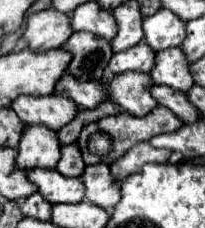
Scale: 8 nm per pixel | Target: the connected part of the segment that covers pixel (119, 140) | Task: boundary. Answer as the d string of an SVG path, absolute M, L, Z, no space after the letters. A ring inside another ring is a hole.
M155 107L151 113L147 113L147 115L143 115L143 117L127 117L127 113L119 113L119 115L109 115L109 117L105 117L105 119L101 119L97 125L95 125L95 123L87 125L87 127L81 131L77 145L79 145L81 153L83 153L85 165L93 165L93 163L99 163L99 161L105 161L107 165L111 165L111 163L115 163L119 157L123 157L123 153L127 153L133 145L137 145L137 143L141 143L141 141L149 141L151 137L161 135L161 133L173 133L173 131L177 131L181 125L183 125L183 123L181 123L169 109L163 109L163 107ZM95 129L97 129L97 131L107 131L107 133L113 137L113 149L111 149L111 153L107 153L105 157L91 155L91 153L87 151L87 137L89 137Z

